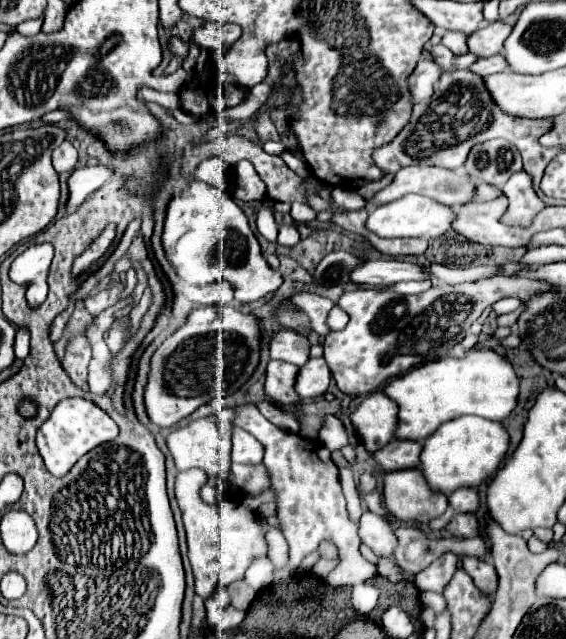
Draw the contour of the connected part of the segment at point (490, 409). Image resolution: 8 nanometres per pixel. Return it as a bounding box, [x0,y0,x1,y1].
[383,347,517,441]

